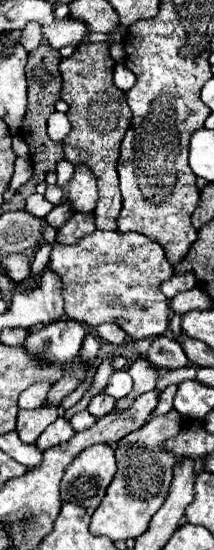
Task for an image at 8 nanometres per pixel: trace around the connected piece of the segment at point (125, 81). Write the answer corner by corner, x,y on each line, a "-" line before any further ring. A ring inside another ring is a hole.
123,63
116,64
113,72
113,81
120,91
130,91
136,83
136,77
132,71
128,71

